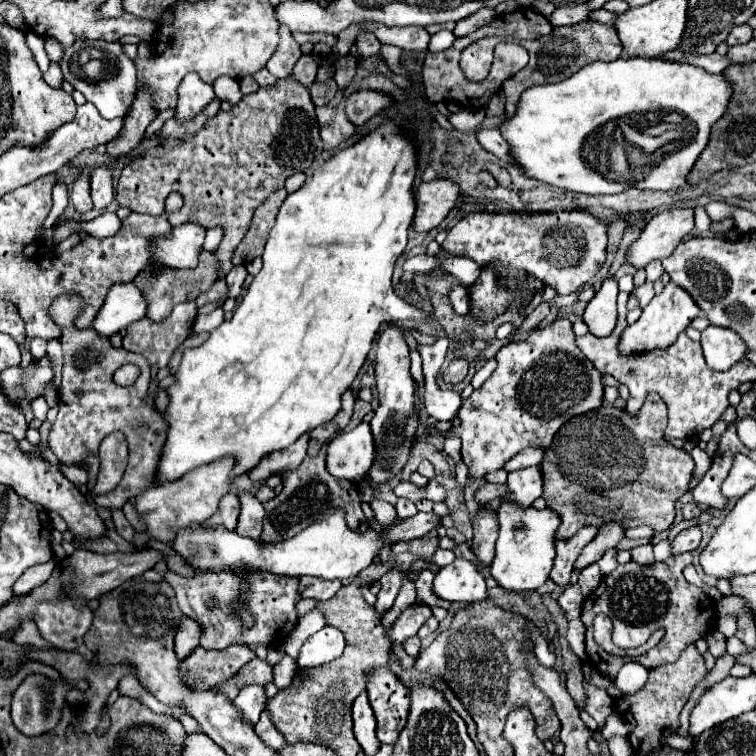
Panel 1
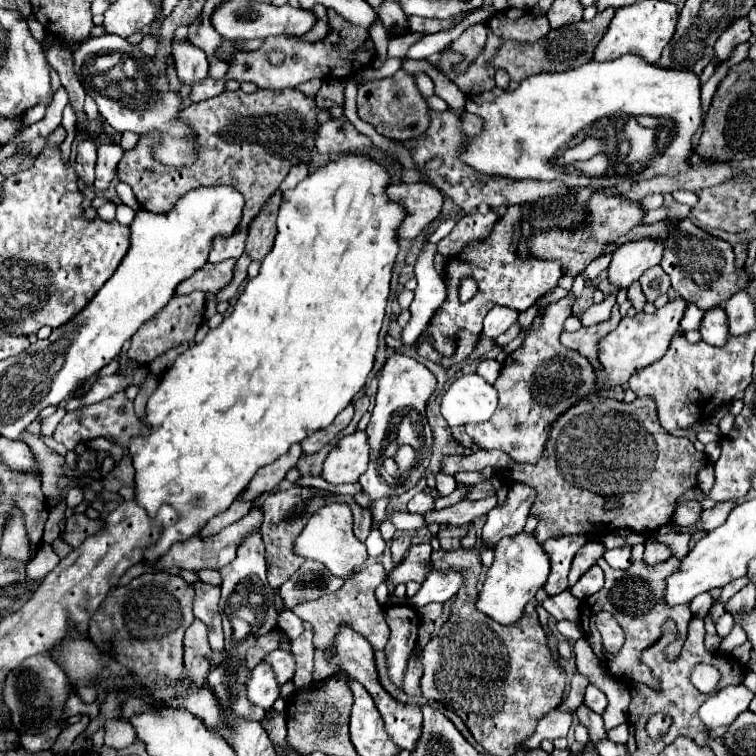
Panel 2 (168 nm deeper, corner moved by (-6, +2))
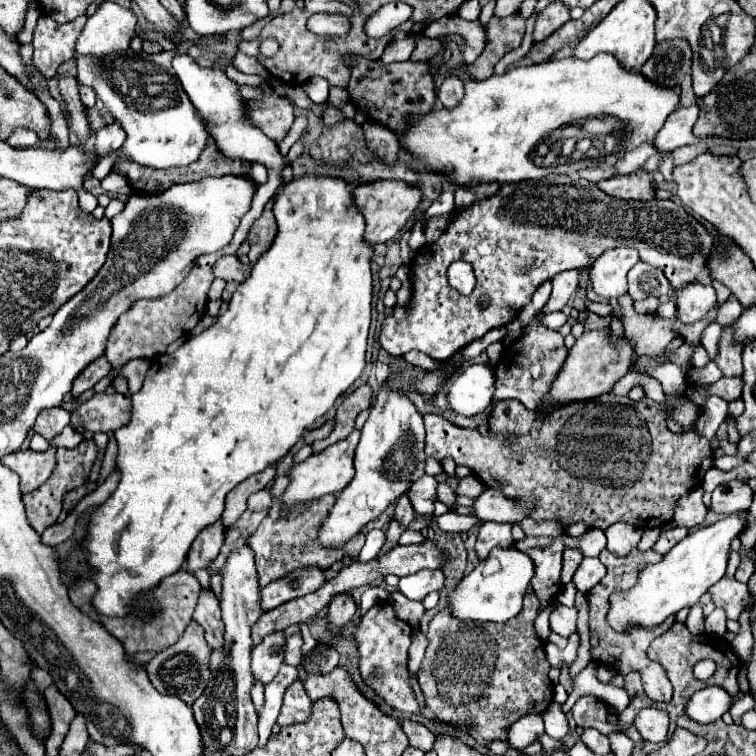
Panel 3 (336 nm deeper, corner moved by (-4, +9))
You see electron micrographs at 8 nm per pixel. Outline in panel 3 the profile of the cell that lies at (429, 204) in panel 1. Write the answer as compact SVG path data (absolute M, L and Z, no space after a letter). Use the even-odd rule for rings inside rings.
M374 181L368 185L360 185L352 191L352 201L354 207L364 215L366 221L366 243L376 245L376 243L386 243L394 239L406 225L406 221L412 217L414 209L420 205L422 193L404 183L404 181Z

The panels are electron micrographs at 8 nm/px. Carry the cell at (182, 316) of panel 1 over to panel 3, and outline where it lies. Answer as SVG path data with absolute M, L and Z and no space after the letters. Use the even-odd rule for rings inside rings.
M268 169L268 181L264 185L258 185L256 195L252 199L252 207L250 211L242 217L240 227L234 233L234 239L230 245L226 245L224 249L220 249L218 253L210 253L210 255L202 255L194 261L194 267L190 271L190 275L170 293L164 295L162 299L140 299L138 303L134 303L134 307L130 307L130 311L126 311L126 315L122 315L122 319L118 319L118 323L112 327L110 331L110 339L106 341L106 359L110 361L112 367L120 367L126 365L132 359L152 359L156 355L166 353L166 347L180 339L182 335L190 333L196 323L204 317L206 313L206 301L208 301L208 289L214 281L212 275L212 265L224 257L224 255L236 255L240 243L246 239L252 223L260 217L264 205L268 203L268 199L274 195L274 191L280 187L280 175L276 171Z

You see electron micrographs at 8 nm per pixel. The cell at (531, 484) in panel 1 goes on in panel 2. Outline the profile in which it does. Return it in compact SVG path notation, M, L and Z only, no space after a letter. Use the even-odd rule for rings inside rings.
M508 486L506 504L488 512L482 540L490 546L496 546L500 538L520 534L528 520L532 498L536 498L536 494L532 494L532 486Z

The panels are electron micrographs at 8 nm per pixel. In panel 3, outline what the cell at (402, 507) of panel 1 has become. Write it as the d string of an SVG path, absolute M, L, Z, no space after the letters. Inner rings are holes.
M422 475L418 481L412 483L408 497L412 501L412 507L418 515L432 515L434 513L434 501L436 501L436 479L430 475Z

